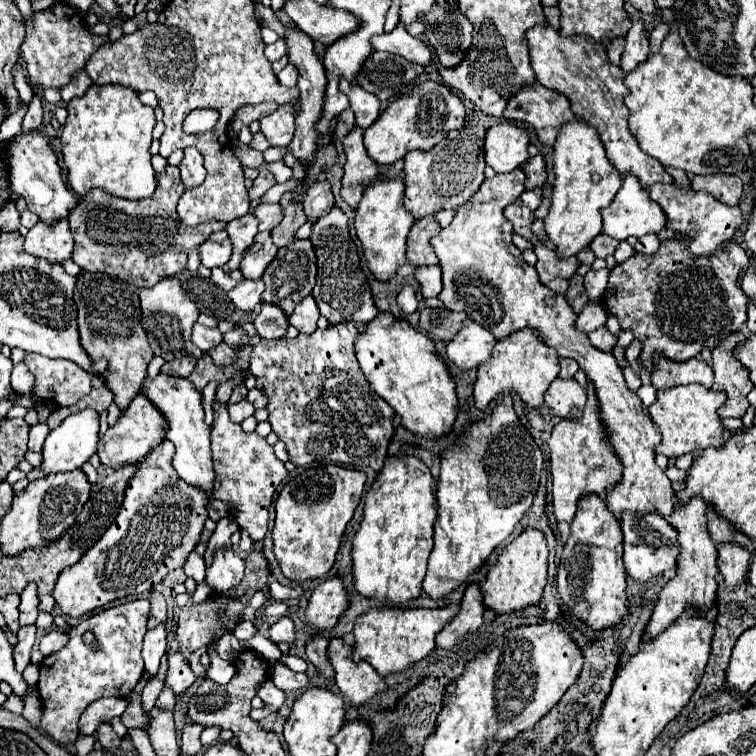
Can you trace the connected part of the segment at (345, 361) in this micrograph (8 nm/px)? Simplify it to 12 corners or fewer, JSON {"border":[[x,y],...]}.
{"border":[[358,329],[260,339],[250,373],[294,465],[380,471],[394,411]]}

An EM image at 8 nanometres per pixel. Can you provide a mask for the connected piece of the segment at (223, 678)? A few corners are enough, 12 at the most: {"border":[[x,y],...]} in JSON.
{"border":[[216,641],[207,652],[211,664],[206,675],[224,685],[235,675],[235,668],[216,653]]}

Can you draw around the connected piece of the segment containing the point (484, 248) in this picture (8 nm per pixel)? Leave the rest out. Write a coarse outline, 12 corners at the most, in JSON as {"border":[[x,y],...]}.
{"border":[[486,179],[432,239],[440,301],[504,339],[536,327],[594,383],[624,463],[608,509],[670,515],[660,431],[612,353],[540,283]]}

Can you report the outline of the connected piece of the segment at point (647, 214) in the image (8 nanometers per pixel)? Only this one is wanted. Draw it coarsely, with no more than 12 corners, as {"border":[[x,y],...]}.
{"border":[[632,173],[602,211],[618,241],[666,227],[662,207]]}

